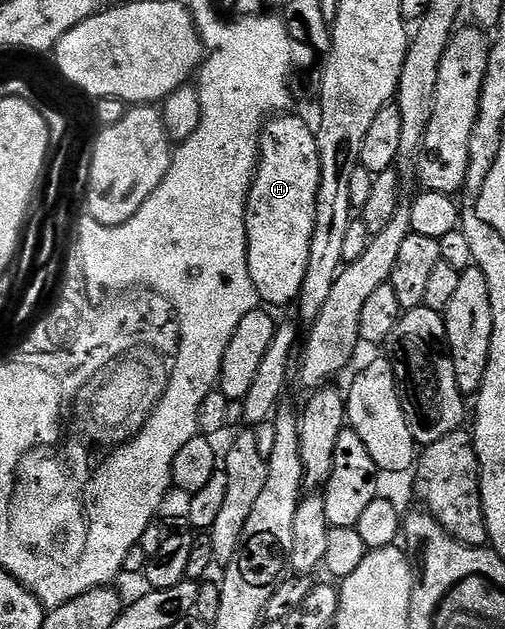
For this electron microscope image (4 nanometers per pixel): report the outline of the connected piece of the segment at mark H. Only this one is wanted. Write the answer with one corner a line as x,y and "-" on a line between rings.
276,116
259,135
259,165
251,191
247,197
247,263
249,276
253,276
253,288
258,301
271,306
287,306
298,299
301,284
305,284
305,272
309,268
309,244
313,240
313,224
317,212
317,192
321,164
319,163
319,139
299,118

